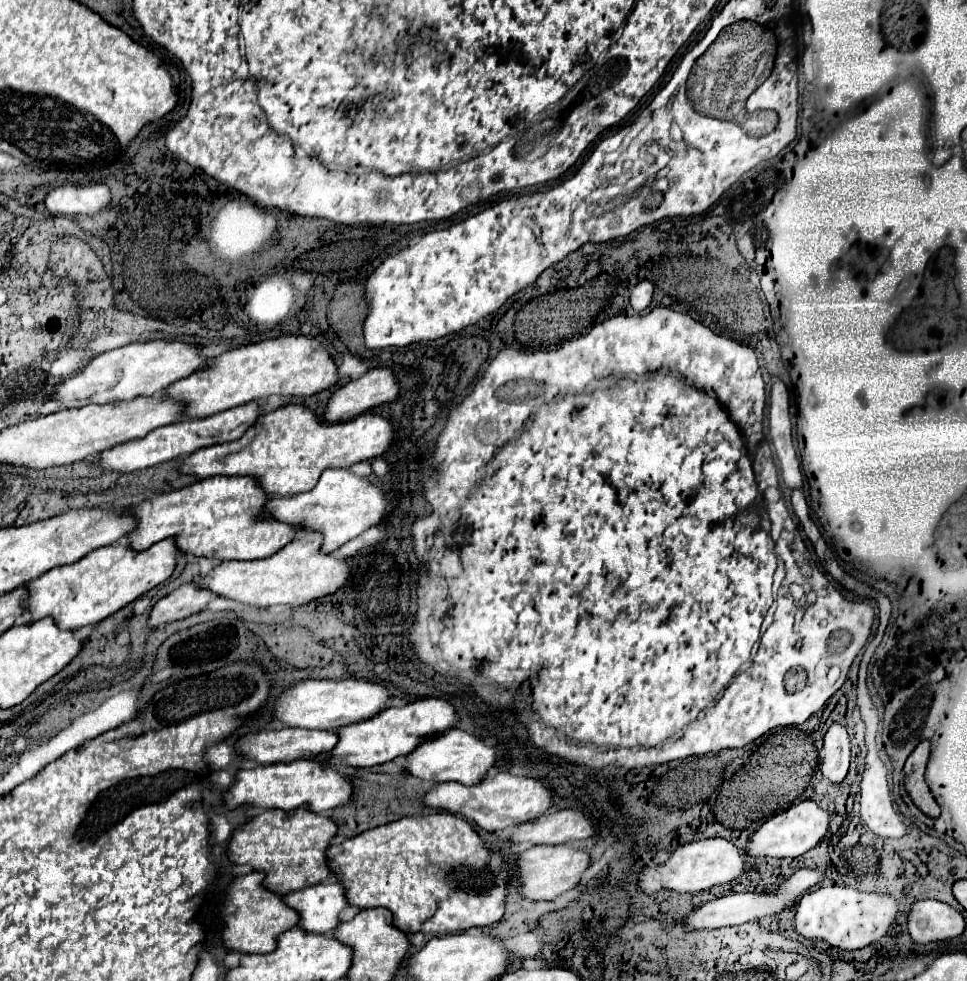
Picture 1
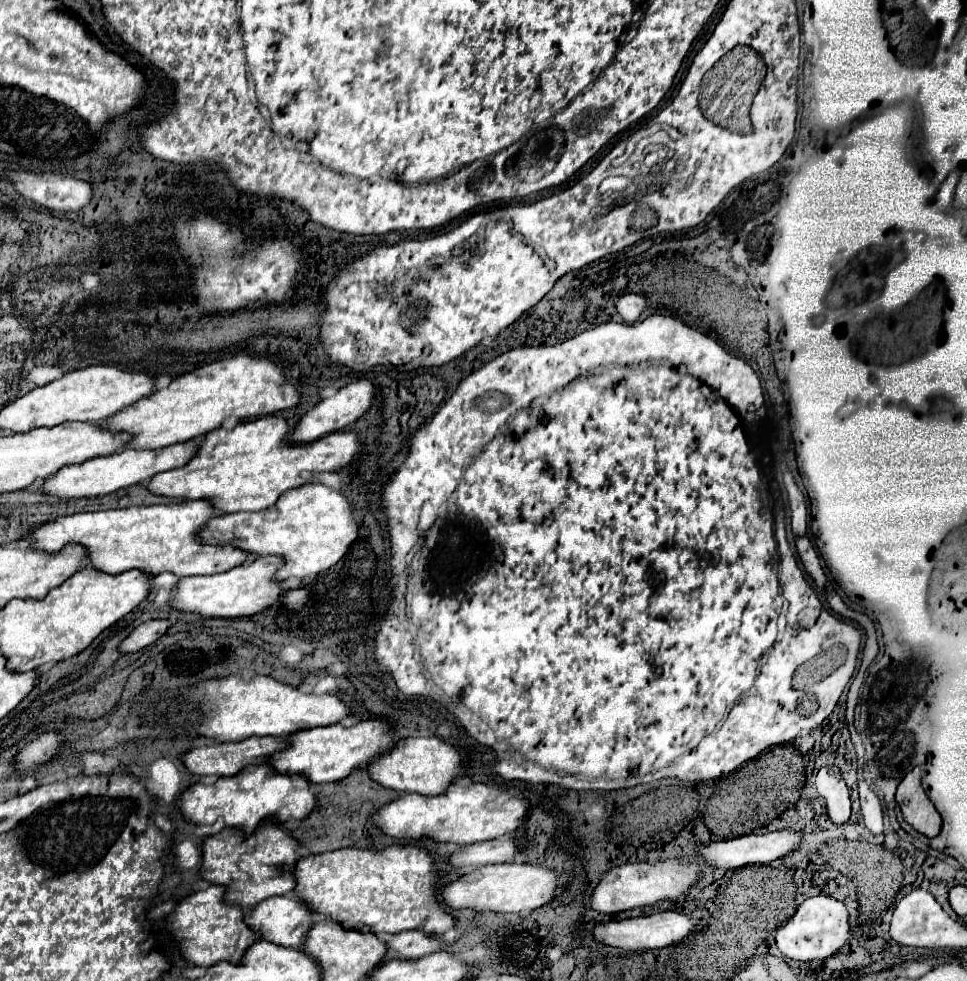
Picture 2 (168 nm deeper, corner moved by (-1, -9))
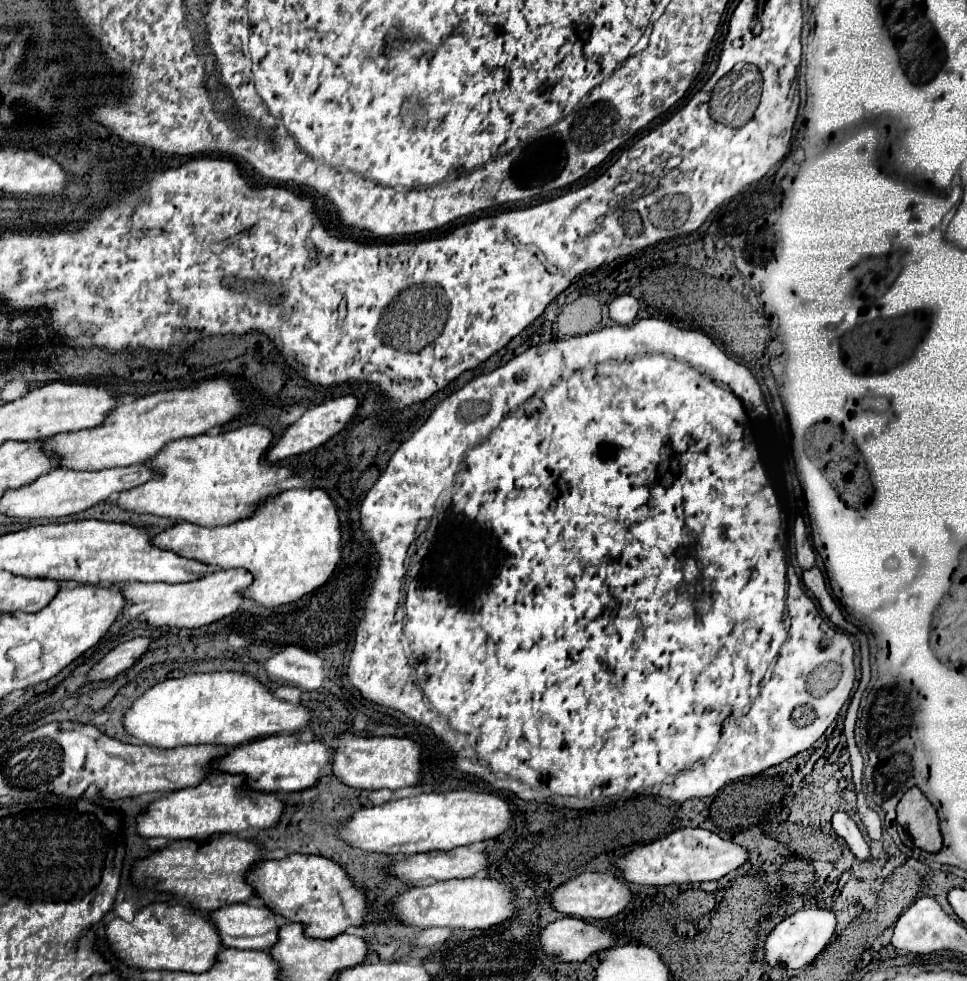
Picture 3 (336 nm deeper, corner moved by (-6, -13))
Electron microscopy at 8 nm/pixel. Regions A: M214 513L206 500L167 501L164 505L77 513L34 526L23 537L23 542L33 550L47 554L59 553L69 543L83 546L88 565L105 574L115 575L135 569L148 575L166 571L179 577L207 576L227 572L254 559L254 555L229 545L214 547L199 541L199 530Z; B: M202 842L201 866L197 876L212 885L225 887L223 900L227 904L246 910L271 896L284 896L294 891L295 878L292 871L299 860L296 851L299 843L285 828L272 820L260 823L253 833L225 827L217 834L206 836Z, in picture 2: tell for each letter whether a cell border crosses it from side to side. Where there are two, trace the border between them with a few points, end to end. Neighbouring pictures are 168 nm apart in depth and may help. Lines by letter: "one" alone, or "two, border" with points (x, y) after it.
A: one
B: one

